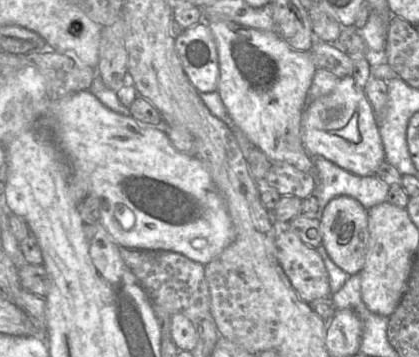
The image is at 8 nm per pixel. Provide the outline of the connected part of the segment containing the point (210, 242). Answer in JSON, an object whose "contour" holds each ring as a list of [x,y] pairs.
{"contour":[[[89,90],[76,92],[57,101],[47,99],[47,117],[51,121],[50,124],[56,134],[61,151],[71,161],[79,175],[81,189],[88,194],[94,194],[99,199],[99,207],[101,207],[99,222],[118,246],[129,249],[175,252],[204,266],[222,253],[233,241],[235,233],[226,203],[213,182],[209,169],[197,156],[178,152],[171,144],[164,125],[144,126],[132,116],[116,113],[103,105]]]}

